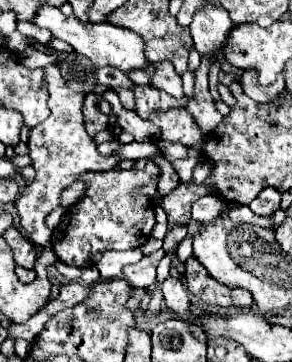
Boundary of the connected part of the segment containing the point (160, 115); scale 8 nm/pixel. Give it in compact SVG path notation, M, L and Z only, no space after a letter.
M169 108L165 112L151 112L149 120L161 126L161 138L181 142L183 146L199 146L203 132L197 126L195 118L185 108Z

